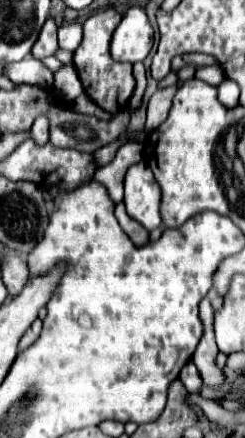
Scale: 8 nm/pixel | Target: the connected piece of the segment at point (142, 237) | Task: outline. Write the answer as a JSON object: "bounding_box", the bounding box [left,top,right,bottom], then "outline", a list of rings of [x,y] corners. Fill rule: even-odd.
{"bounding_box":[115,203,149,245],"outline":[[[119,203],[115,207],[115,217],[119,221],[119,225],[123,227],[123,231],[129,235],[131,241],[135,241],[137,245],[145,245],[149,241],[149,233],[145,231],[145,227],[141,223],[137,223],[135,219],[131,219],[127,213],[125,213],[125,205]]]}

